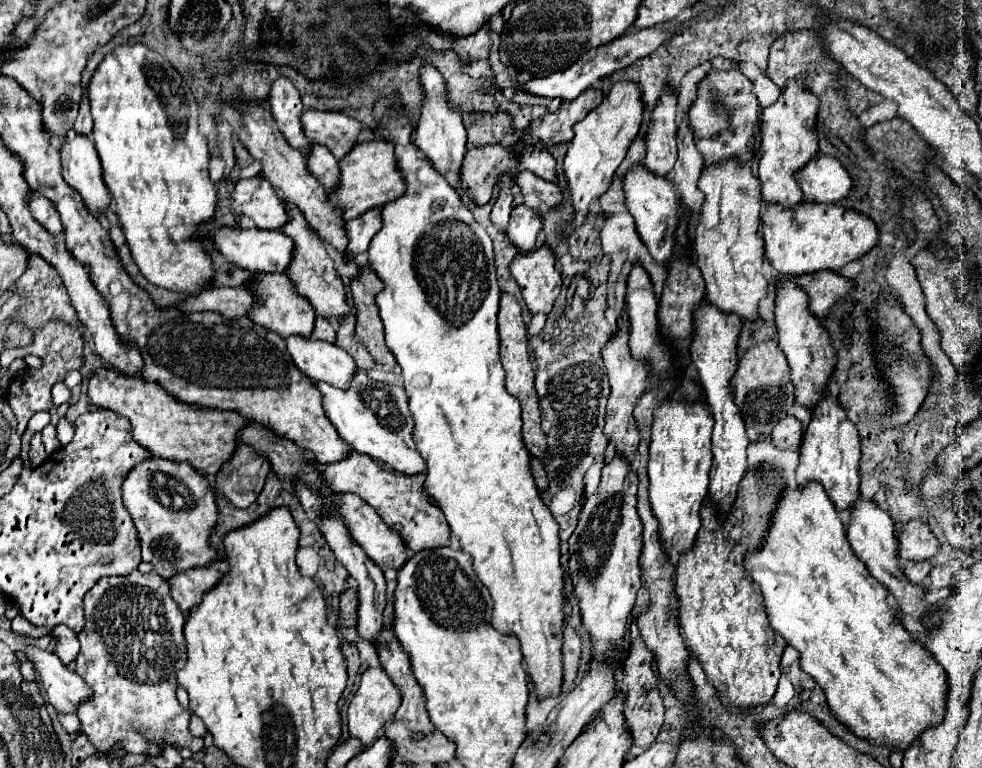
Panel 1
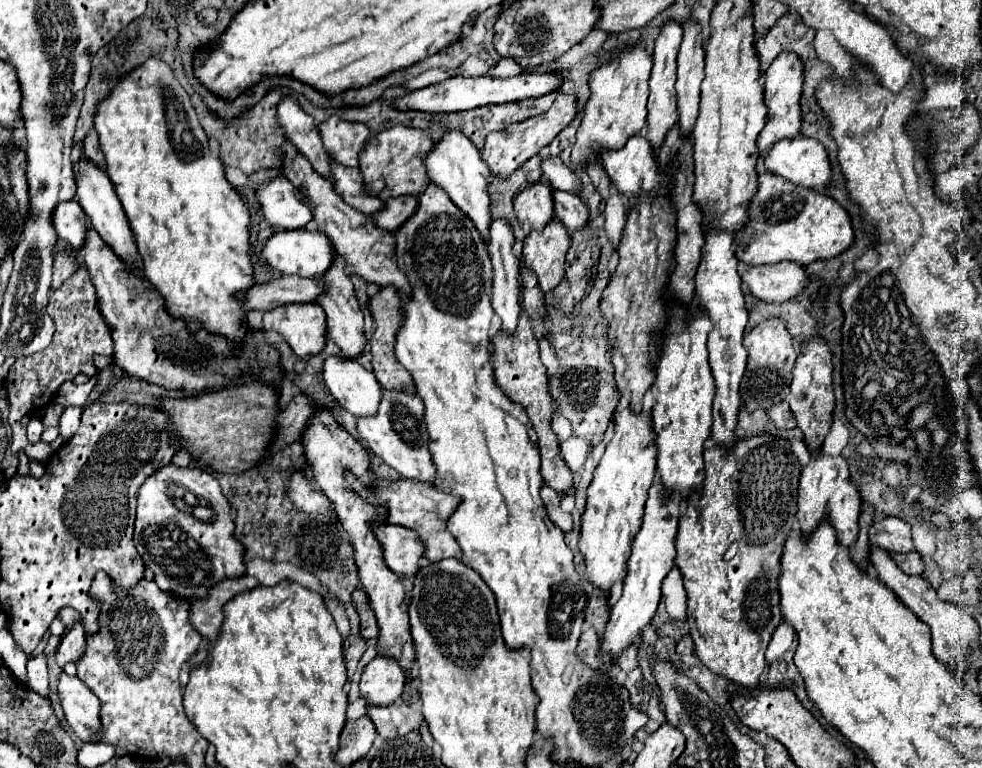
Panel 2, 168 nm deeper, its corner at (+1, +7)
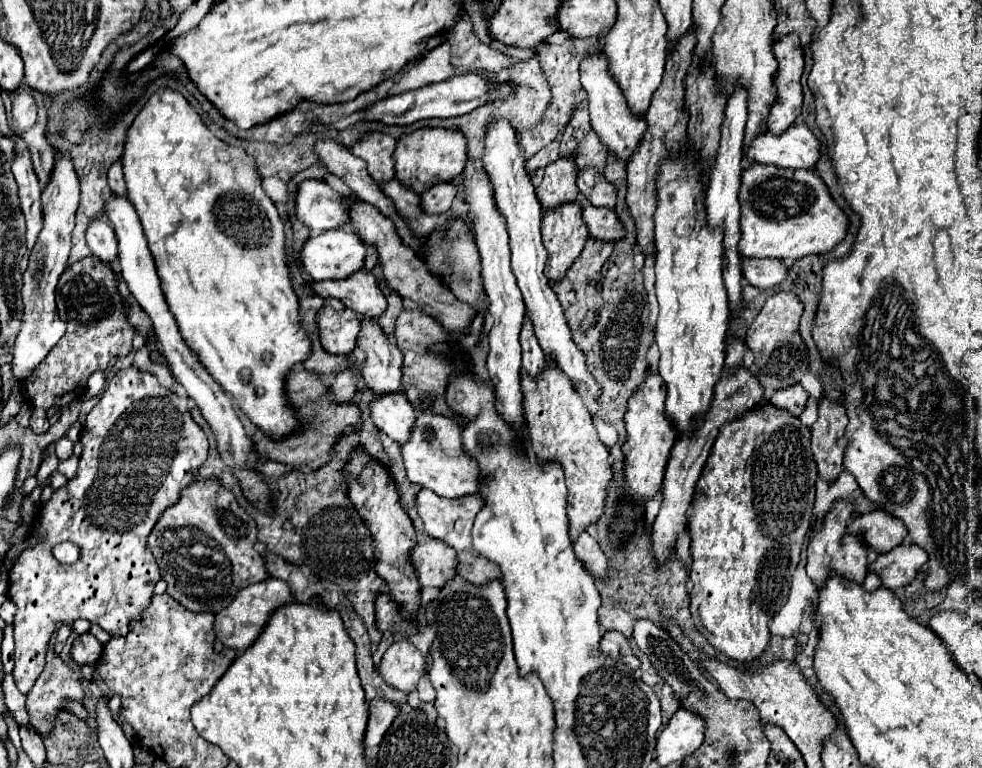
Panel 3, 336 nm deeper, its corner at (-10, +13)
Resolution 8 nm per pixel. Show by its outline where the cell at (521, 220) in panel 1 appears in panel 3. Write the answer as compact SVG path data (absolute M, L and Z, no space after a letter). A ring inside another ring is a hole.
M576 155L560 157L558 161L550 163L544 169L544 179L540 187L536 189L536 197L540 199L540 205L544 209L552 209L562 203L574 201L578 195L576 175L578 175Z

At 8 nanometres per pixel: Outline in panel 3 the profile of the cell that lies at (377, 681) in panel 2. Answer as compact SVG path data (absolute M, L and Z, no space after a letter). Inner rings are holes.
M408 639L394 641L382 657L380 675L384 681L404 693L416 691L420 677L428 671L428 657L422 655Z

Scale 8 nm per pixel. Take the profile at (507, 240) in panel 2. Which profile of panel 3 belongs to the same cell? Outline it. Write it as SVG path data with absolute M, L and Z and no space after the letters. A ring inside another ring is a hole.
M524 321L520 343L522 343L522 373L538 377L544 369L544 357L542 357L542 349L538 349L534 331L530 329L530 321Z

